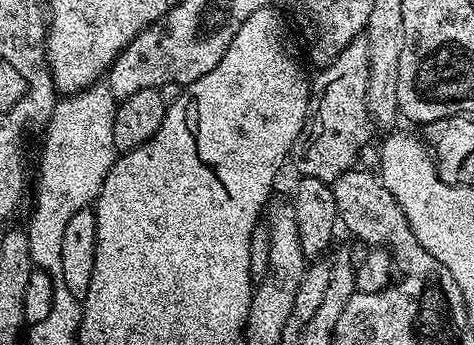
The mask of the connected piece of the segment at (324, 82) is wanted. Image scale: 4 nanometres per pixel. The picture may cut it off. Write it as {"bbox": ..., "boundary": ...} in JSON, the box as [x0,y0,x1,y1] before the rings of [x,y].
{"bbox":[291,41,371,183],"boundary":[[[358,41],[347,45],[335,61],[331,61],[326,67],[316,72],[317,80],[314,78],[309,93],[309,108],[303,129],[295,141],[291,152],[291,163],[297,166],[297,175],[301,177],[315,177],[319,181],[332,183],[342,173],[350,170],[361,151],[361,146],[369,139],[369,127],[371,128],[370,115],[365,107],[365,94],[368,87],[368,49],[364,42]]]}

